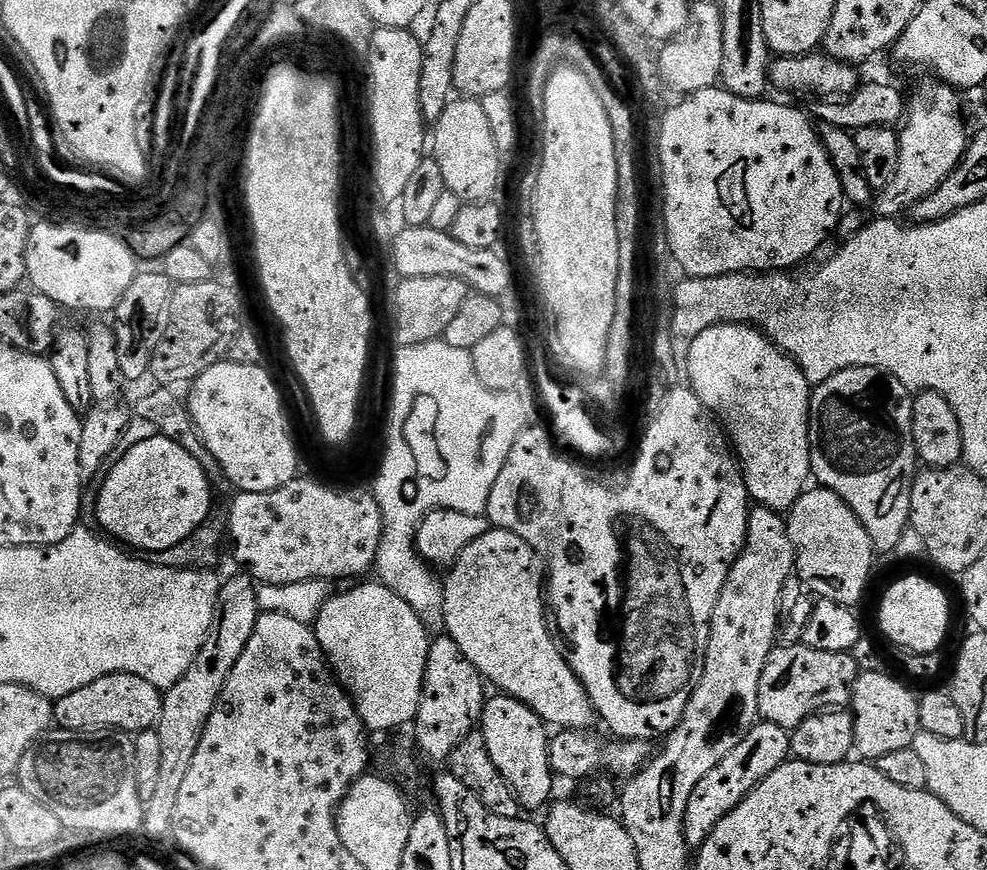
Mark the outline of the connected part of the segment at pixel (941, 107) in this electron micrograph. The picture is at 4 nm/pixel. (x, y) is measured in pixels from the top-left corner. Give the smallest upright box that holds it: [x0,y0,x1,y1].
[874,78,970,217]

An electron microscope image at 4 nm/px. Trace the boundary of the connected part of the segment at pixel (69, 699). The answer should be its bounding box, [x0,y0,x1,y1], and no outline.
[52,672,164,734]

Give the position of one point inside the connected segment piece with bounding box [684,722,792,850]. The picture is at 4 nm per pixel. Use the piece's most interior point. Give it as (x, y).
(766, 746)

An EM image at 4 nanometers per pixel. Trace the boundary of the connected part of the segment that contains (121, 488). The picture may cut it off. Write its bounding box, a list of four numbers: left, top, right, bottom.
[95,434,213,554]

